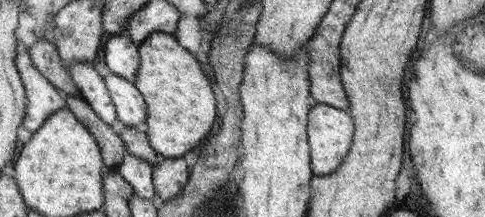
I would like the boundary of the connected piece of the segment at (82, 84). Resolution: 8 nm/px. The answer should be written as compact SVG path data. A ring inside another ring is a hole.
M75 61L68 68L68 73L79 89L80 98L85 100L91 106L91 109L111 126L119 126L116 109L109 90L95 65L91 61Z

